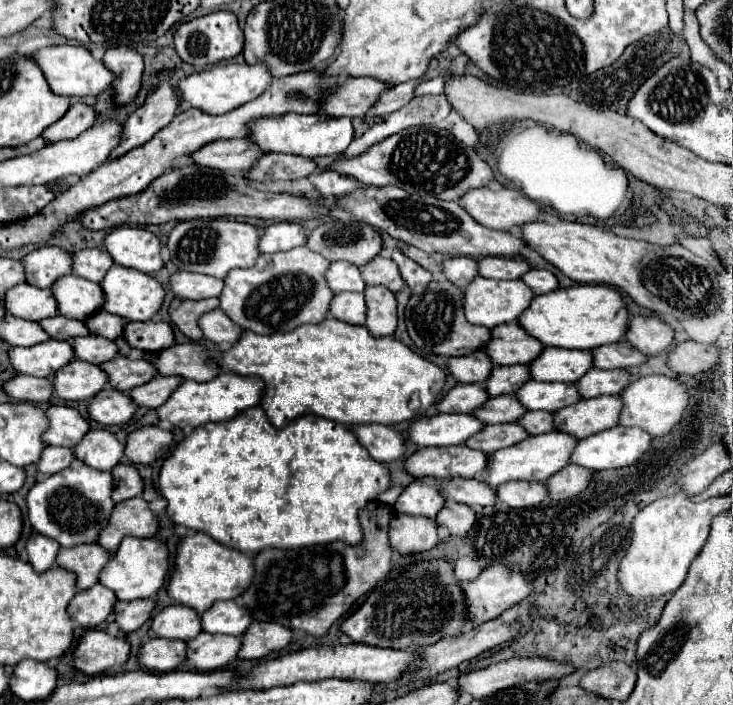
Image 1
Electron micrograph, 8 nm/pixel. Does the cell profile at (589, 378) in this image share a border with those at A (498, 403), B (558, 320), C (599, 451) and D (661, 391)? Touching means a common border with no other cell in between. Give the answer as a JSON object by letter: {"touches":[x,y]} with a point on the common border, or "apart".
{"A":"apart","B":"apart","C":"apart","D":{"touches":[624,387]}}

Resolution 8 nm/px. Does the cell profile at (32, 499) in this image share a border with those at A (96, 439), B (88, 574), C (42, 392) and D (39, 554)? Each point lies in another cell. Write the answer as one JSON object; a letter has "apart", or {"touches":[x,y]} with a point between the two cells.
{"A":{"touches":[91,467]},"B":{"touches":[78,545]},"C":"apart","D":{"touches":[49,537]}}

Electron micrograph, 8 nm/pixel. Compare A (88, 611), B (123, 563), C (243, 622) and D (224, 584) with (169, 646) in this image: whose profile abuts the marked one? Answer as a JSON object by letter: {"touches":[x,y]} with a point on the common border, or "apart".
{"A":"apart","B":"apart","C":"apart","D":"apart"}

